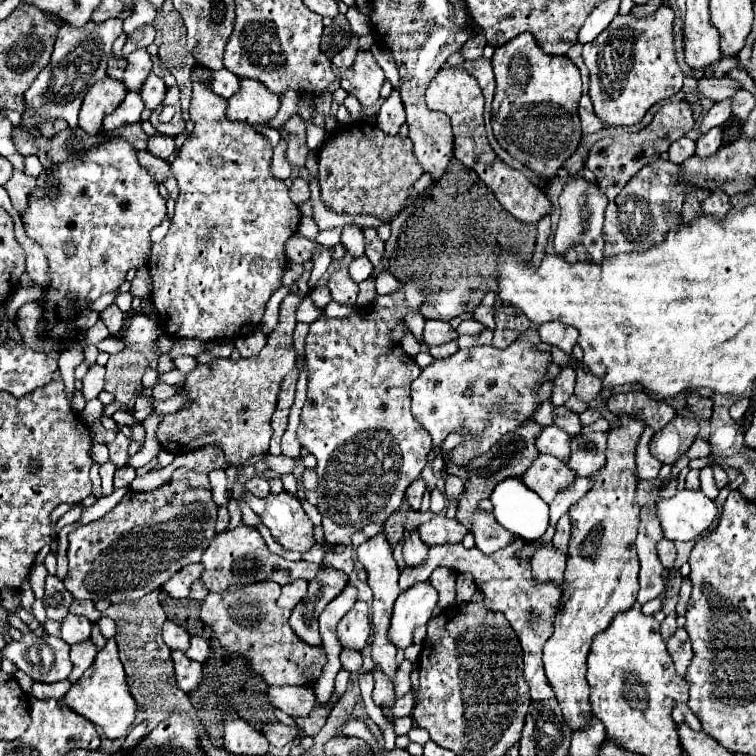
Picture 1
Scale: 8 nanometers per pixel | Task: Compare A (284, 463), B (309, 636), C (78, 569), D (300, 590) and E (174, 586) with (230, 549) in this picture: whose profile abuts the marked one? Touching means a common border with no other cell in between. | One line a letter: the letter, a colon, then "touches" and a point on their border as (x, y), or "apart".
A: apart
B: touches (317, 575)
C: touches (207, 547)
D: touches (295, 579)
E: touches (203, 569)

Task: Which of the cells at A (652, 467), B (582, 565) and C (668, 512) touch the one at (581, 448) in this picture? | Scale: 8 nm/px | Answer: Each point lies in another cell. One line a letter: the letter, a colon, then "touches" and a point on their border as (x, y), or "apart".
A: apart
B: touches (603, 456)
C: apart

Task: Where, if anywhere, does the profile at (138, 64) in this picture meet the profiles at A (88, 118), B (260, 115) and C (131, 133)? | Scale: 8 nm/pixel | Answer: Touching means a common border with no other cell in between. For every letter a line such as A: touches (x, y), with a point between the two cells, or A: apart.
A: touches (125, 85)
B: apart
C: apart

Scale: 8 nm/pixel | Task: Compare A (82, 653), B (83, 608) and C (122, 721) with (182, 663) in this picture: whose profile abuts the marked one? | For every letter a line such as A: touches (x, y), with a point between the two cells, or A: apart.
A: apart
B: apart
C: apart

